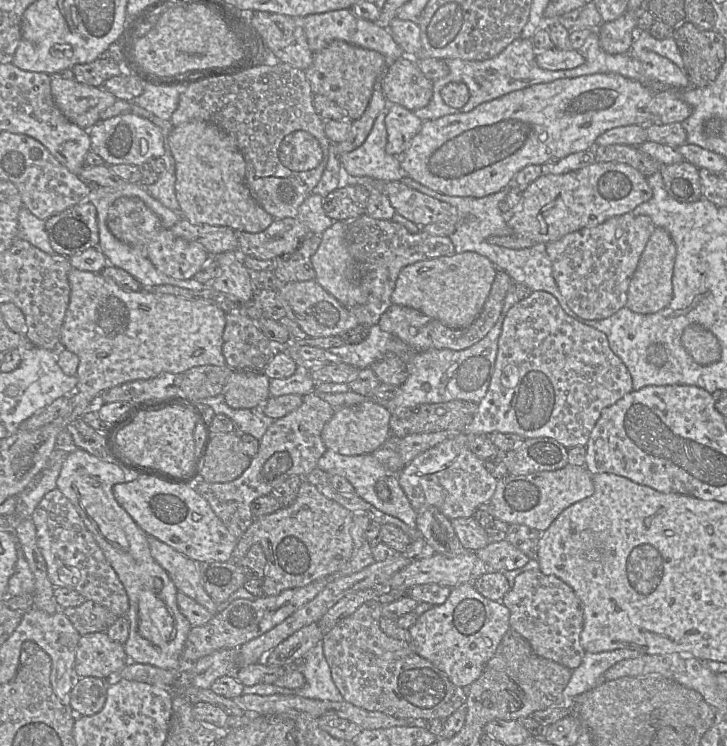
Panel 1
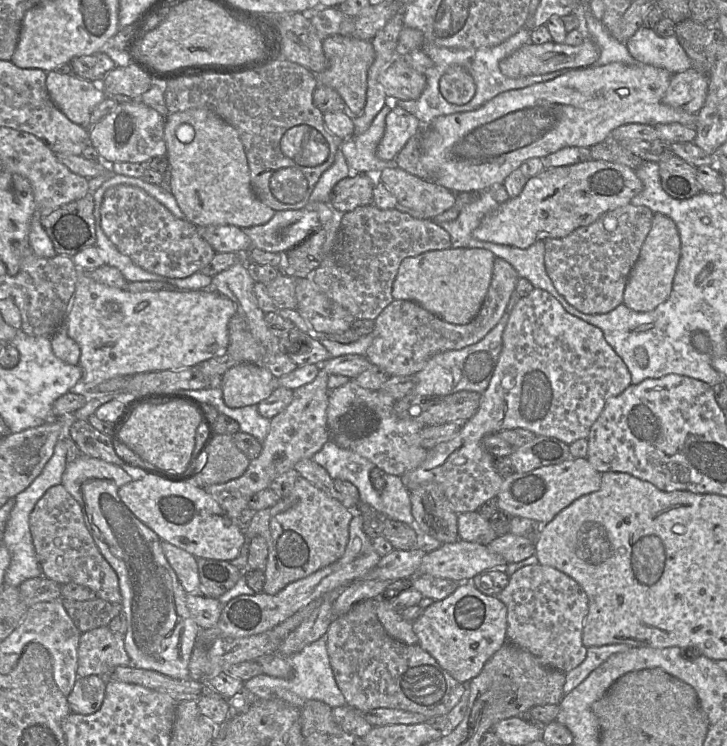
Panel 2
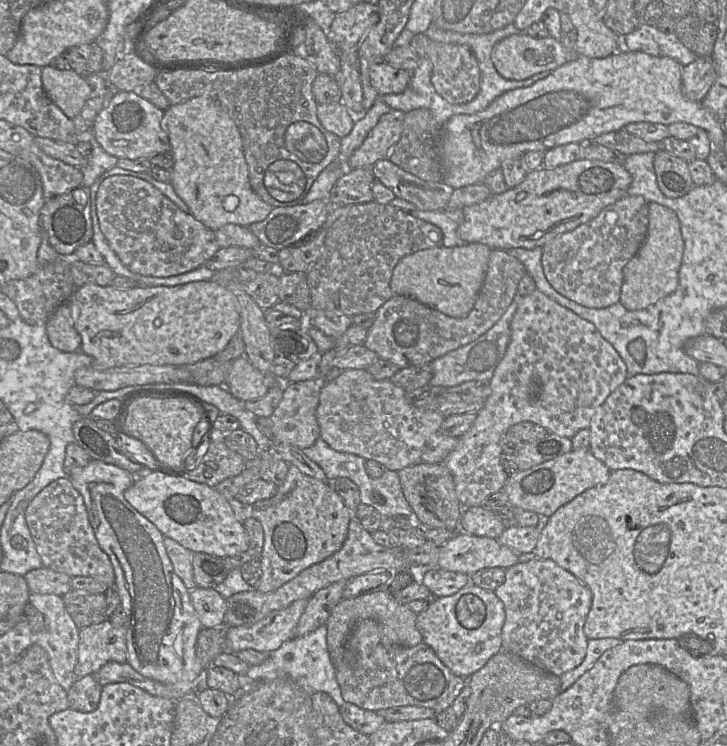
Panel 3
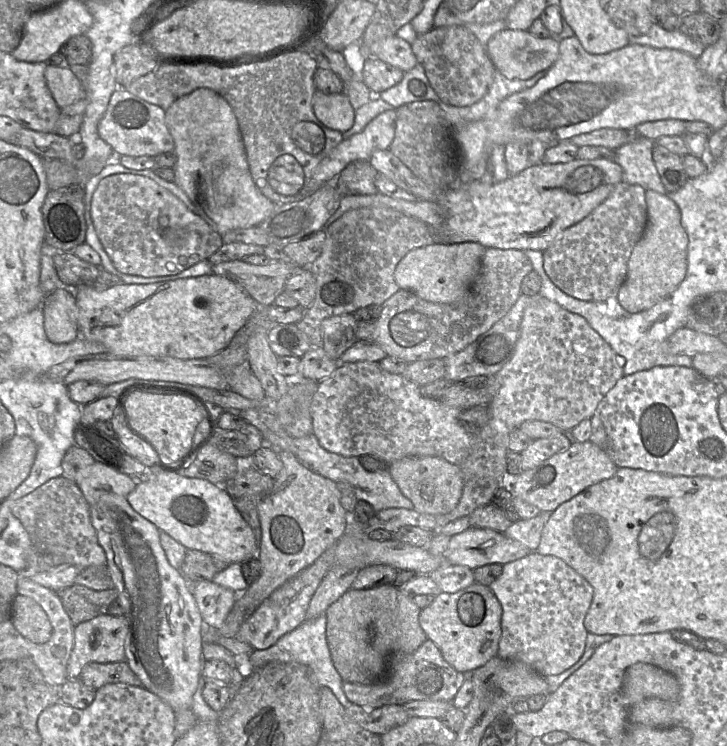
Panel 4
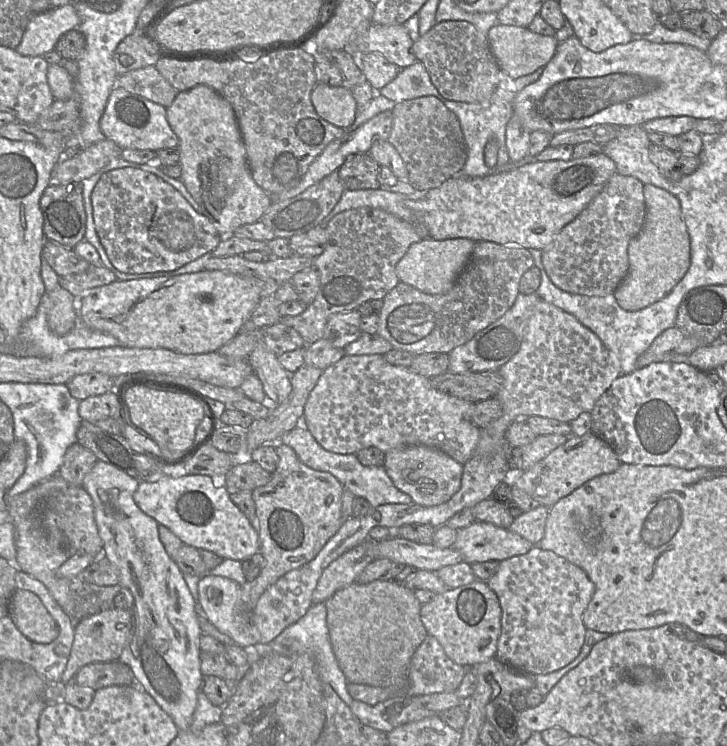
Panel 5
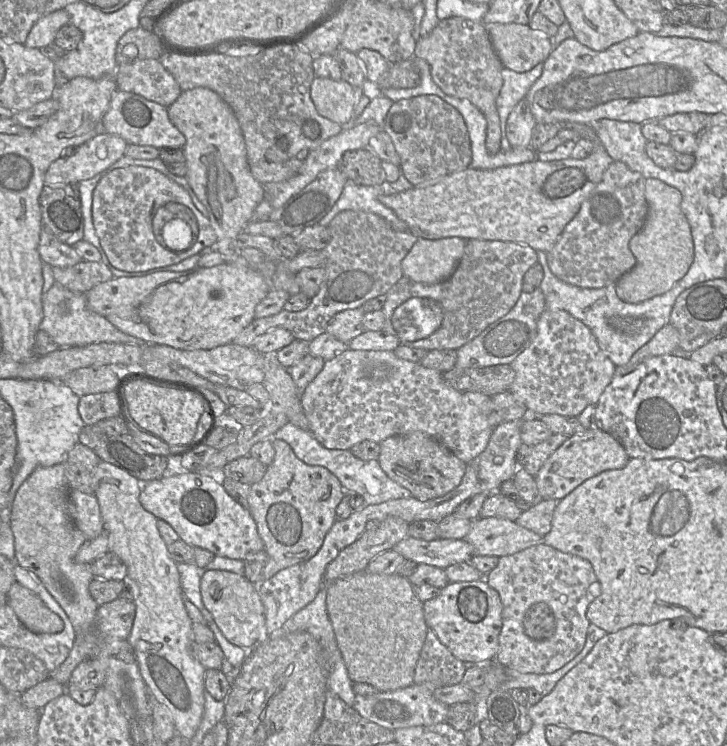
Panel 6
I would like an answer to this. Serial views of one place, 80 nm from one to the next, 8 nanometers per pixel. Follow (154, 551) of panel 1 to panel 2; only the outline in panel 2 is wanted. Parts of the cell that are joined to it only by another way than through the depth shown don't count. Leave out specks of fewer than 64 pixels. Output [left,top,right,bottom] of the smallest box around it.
[161,541,202,594]

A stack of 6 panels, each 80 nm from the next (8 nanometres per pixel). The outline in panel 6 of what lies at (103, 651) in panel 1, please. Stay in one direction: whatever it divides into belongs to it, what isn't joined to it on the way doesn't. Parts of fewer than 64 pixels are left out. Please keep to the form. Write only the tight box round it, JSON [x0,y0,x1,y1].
[49,597,135,685]

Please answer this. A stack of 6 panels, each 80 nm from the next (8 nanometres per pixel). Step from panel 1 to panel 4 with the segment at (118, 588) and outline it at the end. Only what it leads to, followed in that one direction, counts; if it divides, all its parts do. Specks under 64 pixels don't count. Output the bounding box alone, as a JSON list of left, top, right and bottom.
[11,476,107,569]

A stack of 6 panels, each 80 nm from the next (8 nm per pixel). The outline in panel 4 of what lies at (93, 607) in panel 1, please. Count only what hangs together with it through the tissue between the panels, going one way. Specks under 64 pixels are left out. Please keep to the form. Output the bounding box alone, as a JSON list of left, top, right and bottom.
[58,584,118,626]

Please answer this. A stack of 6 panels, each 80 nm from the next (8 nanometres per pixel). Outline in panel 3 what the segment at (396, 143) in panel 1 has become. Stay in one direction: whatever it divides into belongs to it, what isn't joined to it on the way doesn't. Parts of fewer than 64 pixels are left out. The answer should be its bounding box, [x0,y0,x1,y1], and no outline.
[348,109,405,169]

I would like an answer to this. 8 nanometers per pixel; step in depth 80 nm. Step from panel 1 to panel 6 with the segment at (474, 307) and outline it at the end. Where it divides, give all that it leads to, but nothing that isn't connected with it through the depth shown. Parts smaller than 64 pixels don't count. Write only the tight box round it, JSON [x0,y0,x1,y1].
[402,237,466,284]

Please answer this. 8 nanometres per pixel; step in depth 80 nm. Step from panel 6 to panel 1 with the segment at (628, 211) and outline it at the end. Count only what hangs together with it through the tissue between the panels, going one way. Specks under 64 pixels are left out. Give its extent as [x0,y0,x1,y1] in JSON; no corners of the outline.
[546,212,655,320]

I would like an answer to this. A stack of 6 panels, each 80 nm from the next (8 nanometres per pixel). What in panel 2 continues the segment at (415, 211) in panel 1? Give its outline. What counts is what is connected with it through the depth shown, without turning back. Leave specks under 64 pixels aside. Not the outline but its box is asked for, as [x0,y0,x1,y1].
[375,166,456,220]

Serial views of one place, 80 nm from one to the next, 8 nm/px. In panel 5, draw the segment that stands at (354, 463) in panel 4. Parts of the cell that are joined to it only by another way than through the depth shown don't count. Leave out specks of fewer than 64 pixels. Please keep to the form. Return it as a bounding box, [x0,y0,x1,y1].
[278,425,412,507]

